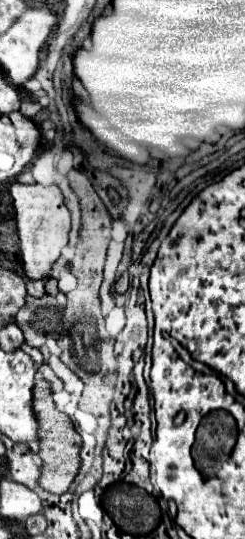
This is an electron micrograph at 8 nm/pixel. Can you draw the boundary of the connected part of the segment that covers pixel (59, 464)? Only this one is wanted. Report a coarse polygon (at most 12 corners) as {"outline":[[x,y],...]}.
{"outline":[[37,387],[41,487],[63,495],[81,469],[81,437]]}

